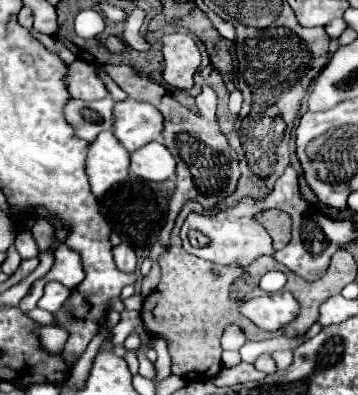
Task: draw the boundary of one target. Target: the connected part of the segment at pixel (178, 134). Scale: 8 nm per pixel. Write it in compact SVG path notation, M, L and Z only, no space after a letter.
M110 64L108 66L108 76L128 94L128 98L138 100L138 102L150 102L154 104L162 114L164 114L164 144L168 146L168 150L172 152L174 160L176 160L176 192L170 200L170 210L168 210L168 220L156 240L156 244L150 250L150 260L152 260L152 270L150 274L142 280L142 296L150 294L158 282L160 282L160 264L158 258L160 254L166 252L166 248L170 246L170 232L174 228L174 220L180 214L182 206L186 200L198 200L204 208L214 208L220 204L220 200L224 200L226 196L230 196L236 186L238 186L238 178L240 178L240 168L238 168L238 154L236 150L228 144L228 136L224 136L218 128L216 117L217 111L217 95L209 85L202 86L200 96L196 98L196 104L200 108L200 114L194 114L192 110L188 110L186 106L182 106L180 102L170 102L170 94L164 86L138 76L136 70L128 64Z

